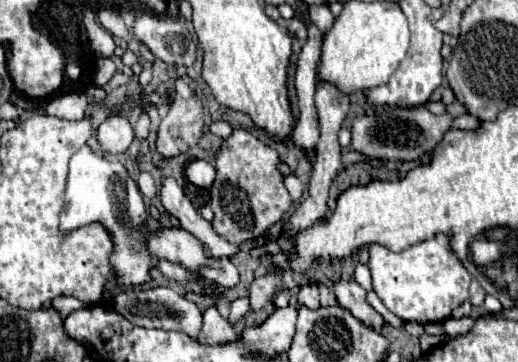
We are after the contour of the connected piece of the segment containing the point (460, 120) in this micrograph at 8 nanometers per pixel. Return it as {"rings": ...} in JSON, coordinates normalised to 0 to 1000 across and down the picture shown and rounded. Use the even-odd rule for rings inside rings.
{"rings":[[[896,315],[896,320],[884,320],[876,331],[876,348],[888,354],[888,359],[919,359],[927,348],[927,331],[911,315]]]}

